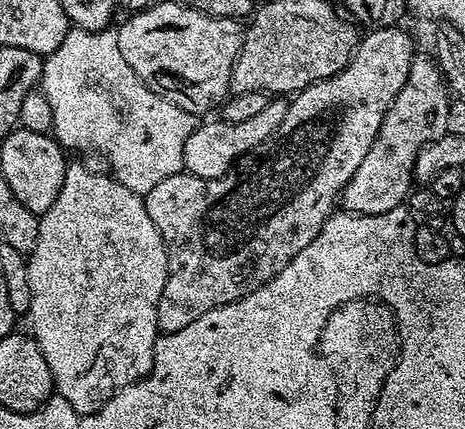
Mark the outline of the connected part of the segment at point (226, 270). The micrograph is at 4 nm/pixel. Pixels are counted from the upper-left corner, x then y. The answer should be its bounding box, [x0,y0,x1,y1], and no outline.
[143,25,414,332]

